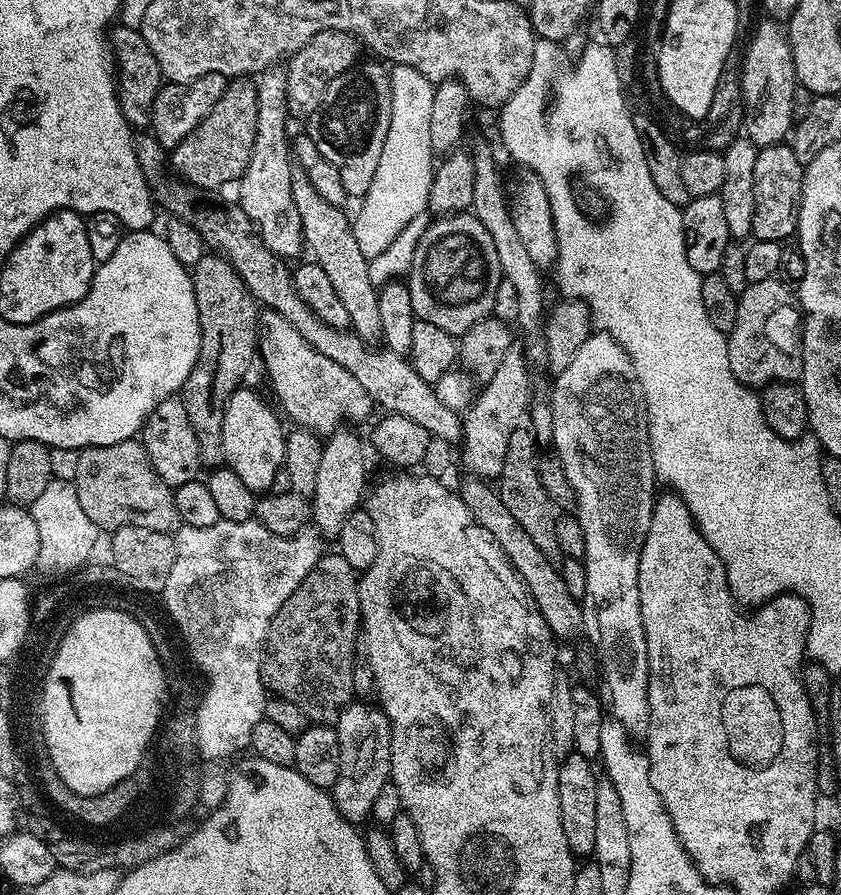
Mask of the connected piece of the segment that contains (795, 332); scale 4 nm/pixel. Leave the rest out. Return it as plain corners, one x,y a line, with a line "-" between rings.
773,278
748,284
738,296
738,318
734,330
727,333
730,370
738,383
753,390
763,390
770,384
796,382
804,374
804,338
802,335
802,313
797,297
783,279

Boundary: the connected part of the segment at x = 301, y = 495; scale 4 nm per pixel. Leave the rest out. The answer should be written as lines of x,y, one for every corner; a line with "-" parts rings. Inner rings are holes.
301,427
292,431
289,431
284,437
282,472
285,477
288,475
290,483
296,484
296,488
256,501
255,519
259,520
262,526
266,526
266,530
279,536
293,536
296,532
303,532
309,527
312,518
312,497
309,488
314,478
318,478
318,462
322,462
322,450
324,449
324,440
317,433
309,432
308,429

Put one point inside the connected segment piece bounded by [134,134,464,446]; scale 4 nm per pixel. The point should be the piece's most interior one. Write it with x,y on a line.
389,380

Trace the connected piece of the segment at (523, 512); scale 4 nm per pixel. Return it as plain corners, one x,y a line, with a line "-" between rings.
521,426
510,434
510,443
506,449
506,462
502,462
502,474
498,478
498,491
502,502
506,502
506,510
526,530
526,535
534,541
534,546
546,554
551,564
559,565
562,557
558,546
558,533
554,531
557,509
552,507
546,490
542,490
542,478
538,463
538,445
535,436
527,427

